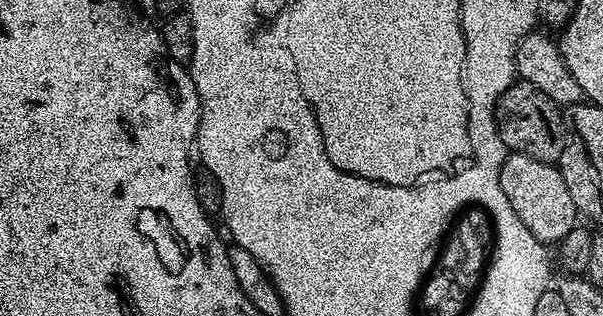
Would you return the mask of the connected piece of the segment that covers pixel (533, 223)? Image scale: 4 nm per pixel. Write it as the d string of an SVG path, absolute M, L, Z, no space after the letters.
M509 152L499 170L499 186L511 202L511 210L519 214L519 222L535 234L535 238L546 246L556 245L571 229L578 227L579 213L563 182L563 174L557 164L539 162L539 158L527 158L527 154Z

